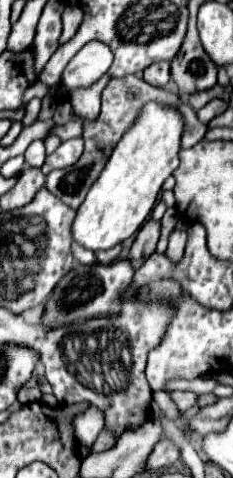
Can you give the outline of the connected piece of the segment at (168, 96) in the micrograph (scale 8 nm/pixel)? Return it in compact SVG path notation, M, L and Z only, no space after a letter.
M124 76L124 78L112 78L110 84L104 88L102 92L102 112L98 116L98 120L94 122L84 122L84 152L80 156L80 160L70 166L70 168L64 168L64 170L58 170L58 172L50 172L46 176L46 188L58 196L64 204L68 204L72 210L78 210L78 206L84 202L90 186L94 184L94 180L100 176L102 168L106 166L106 160L110 158L110 152L114 150L114 144L116 140L120 140L124 128L130 128L130 124L134 122L134 118L138 116L138 110L150 102L150 100L156 100L156 102L164 102L164 104L176 104L184 118L186 118L186 128L184 128L184 134L182 134L182 148L192 148L196 142L200 142L208 130L208 124L200 122L196 112L192 112L192 106L190 104L184 104L180 102L180 98L160 86L152 86L148 82L144 82L142 78L138 76Z

